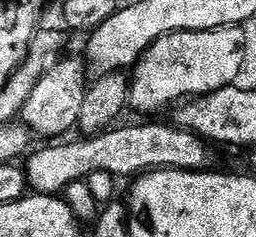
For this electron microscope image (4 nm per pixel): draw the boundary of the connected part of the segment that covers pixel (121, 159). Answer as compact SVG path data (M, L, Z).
M146 119L143 125L119 124L99 133L97 137L83 136L82 141L70 141L67 145L46 143L43 149L35 148L24 161L29 188L34 193L58 195L73 181L86 180L92 171L108 171L116 179L134 179L152 169L206 171L213 166L210 165L214 161L211 142L199 133L182 129L173 123L165 125L158 120L162 119Z

